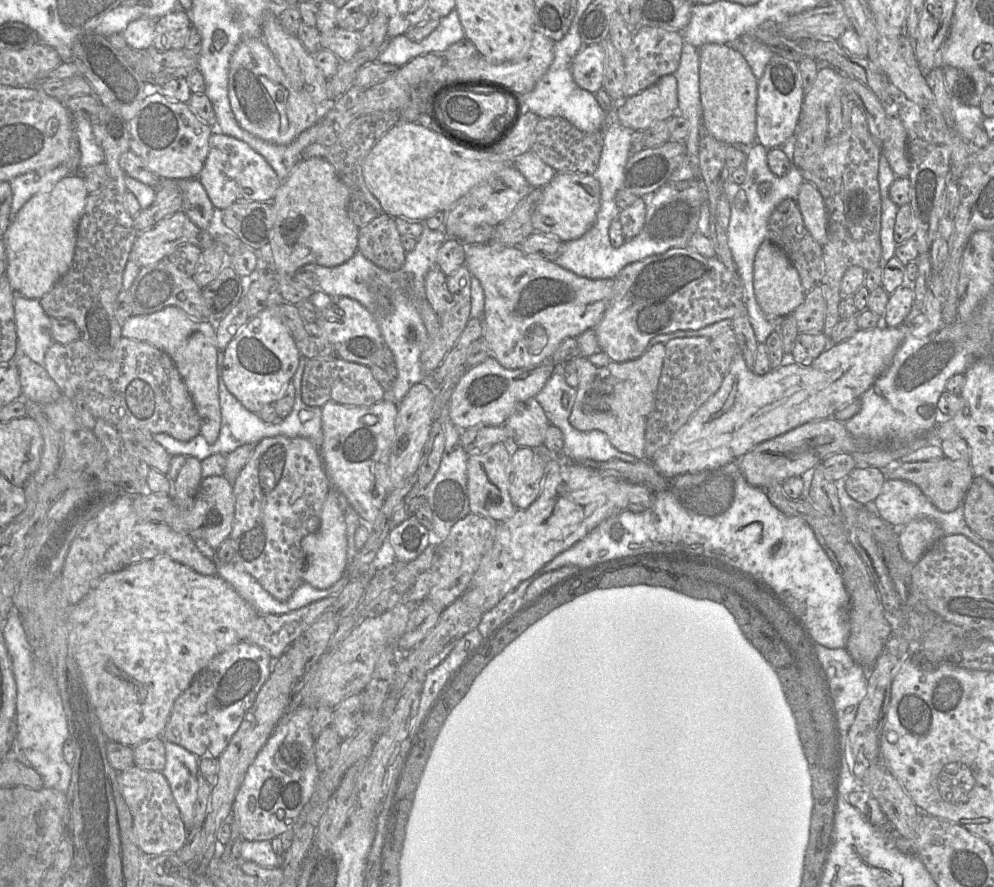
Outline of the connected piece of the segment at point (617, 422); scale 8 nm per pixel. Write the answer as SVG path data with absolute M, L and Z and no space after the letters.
M658 343L637 359L611 361L601 367L595 366L583 356L569 361L574 363L578 376L576 399L569 416L570 424L582 432L599 430L620 452L645 459L646 420L654 407L665 350L665 344Z

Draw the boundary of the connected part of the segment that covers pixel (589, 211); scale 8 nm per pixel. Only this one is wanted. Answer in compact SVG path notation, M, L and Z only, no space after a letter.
M557 173L542 189L541 202L532 216L532 224L536 232L556 237L565 243L582 237L592 227L601 202L601 187L595 175Z

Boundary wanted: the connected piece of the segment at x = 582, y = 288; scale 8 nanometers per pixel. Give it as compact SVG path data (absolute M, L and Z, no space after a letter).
M482 243L466 246L465 265L477 278L484 291L485 306L482 317L482 339L491 357L507 369L535 367L549 360L567 338L576 338L601 321L612 298L615 278L589 279L539 256L524 253L519 246Z

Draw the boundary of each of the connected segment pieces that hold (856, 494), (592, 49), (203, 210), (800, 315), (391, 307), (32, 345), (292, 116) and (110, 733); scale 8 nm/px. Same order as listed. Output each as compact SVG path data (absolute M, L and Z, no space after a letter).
M855 467L846 479L846 493L861 505L873 504L885 482L884 472L877 467Z
M602 43L585 46L574 58L572 76L584 90L595 94L603 88L605 48Z
M199 178L177 180L182 193L181 210L201 229L208 229L215 217L216 208L209 199Z
M821 284L807 292L804 301L792 313L798 332L819 333L824 328L825 297Z
M424 225L416 247L406 253L404 265L397 271L389 271L375 265L359 249L341 265L326 267L309 263L298 270L313 272L319 280L319 289L331 298L346 296L355 299L373 314L398 370L392 390L386 392L386 395L391 396L398 404L416 383L425 383L433 392L437 386L433 375L426 374L420 362L421 353L430 337L416 308L414 297L425 297L425 275L437 265L438 251L446 239L447 235L443 229L432 230Z
M13 293L18 351L43 366L45 353L53 344L51 319L39 300Z
M262 38L244 39L233 52L229 66L228 97L235 119L244 130L280 145L291 143L300 133L315 125L328 108L317 107L308 96L293 87Z
M157 555L130 564L101 578L81 602L70 608L67 630L69 649L81 670L91 703L107 739L133 747L146 740L161 737L175 700L190 685L194 676L216 655L238 642L245 641L258 616L259 613L220 576L200 574L168 555Z

